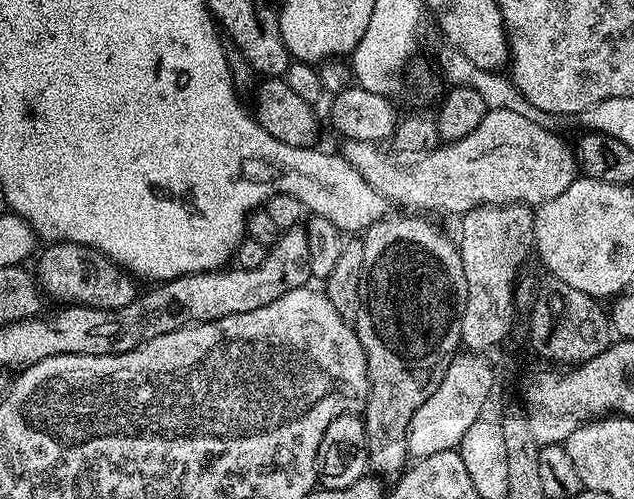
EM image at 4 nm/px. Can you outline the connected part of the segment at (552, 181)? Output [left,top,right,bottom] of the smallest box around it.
[341,108,580,217]

